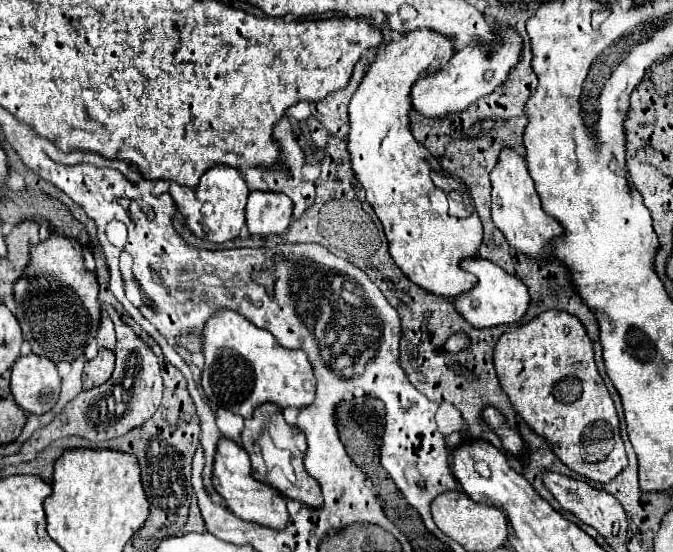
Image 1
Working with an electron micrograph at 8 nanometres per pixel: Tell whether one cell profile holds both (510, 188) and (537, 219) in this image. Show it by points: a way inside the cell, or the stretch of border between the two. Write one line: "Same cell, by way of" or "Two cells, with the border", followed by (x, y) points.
Same cell, by way of (522, 205)

